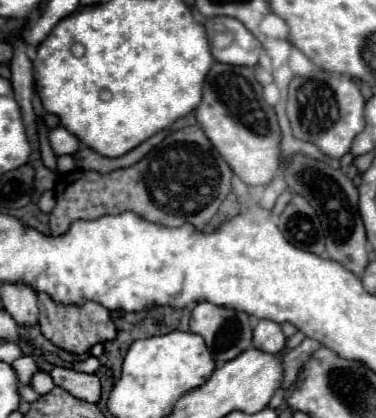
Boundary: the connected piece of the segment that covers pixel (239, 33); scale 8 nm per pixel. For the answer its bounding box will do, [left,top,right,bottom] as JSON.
[205,17,263,67]

